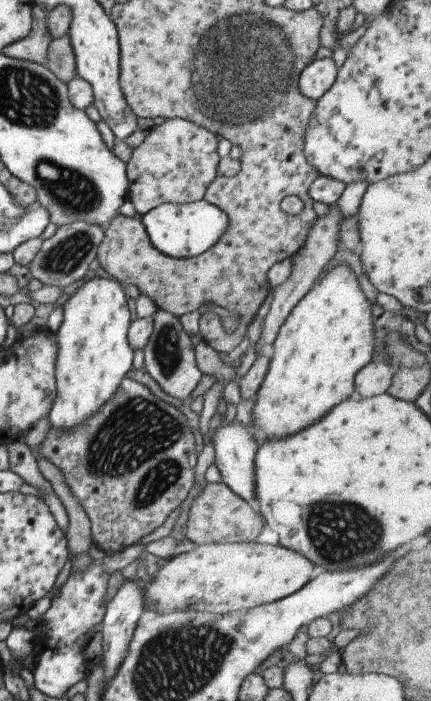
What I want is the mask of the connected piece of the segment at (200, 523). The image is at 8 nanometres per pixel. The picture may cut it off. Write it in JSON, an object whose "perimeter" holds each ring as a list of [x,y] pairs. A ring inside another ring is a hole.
{"perimeter":[[[207,482],[186,506],[186,536],[195,545],[210,543],[247,543],[256,541],[265,522],[256,507],[242,500],[223,482]]]}

